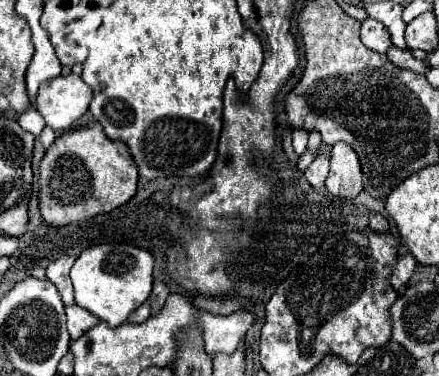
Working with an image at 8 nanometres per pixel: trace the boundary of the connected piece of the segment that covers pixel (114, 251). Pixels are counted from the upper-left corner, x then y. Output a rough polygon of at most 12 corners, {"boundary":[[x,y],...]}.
{"boundary":[[99,244],[71,268],[75,302],[109,326],[151,294],[153,256]]}

